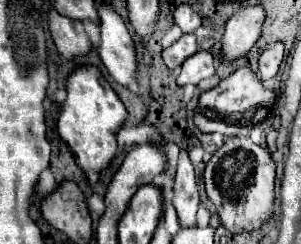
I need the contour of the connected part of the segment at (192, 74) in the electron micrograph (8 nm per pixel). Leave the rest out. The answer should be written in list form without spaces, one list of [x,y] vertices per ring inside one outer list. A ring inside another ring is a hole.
[[[200,50],[182,64],[182,72],[176,78],[176,82],[178,86],[186,86],[186,84],[196,86],[200,80],[206,80],[210,76],[214,76],[214,56],[210,52]]]

